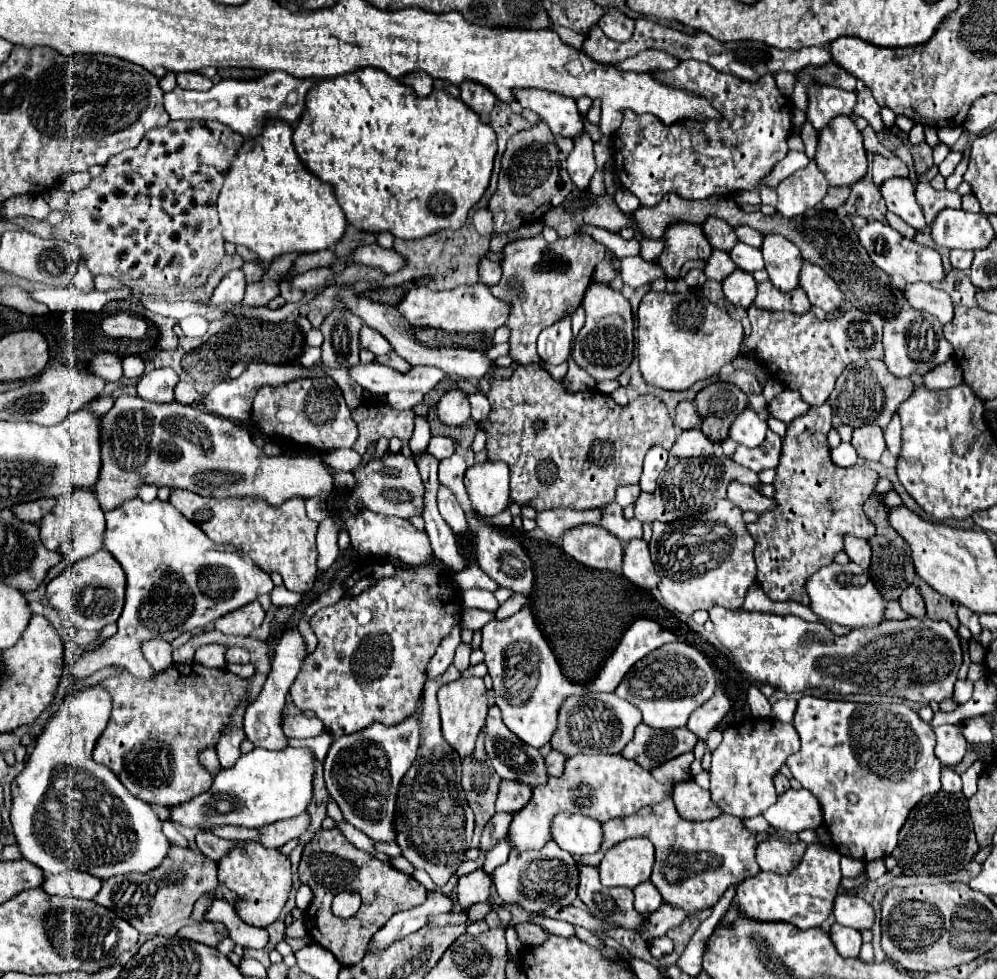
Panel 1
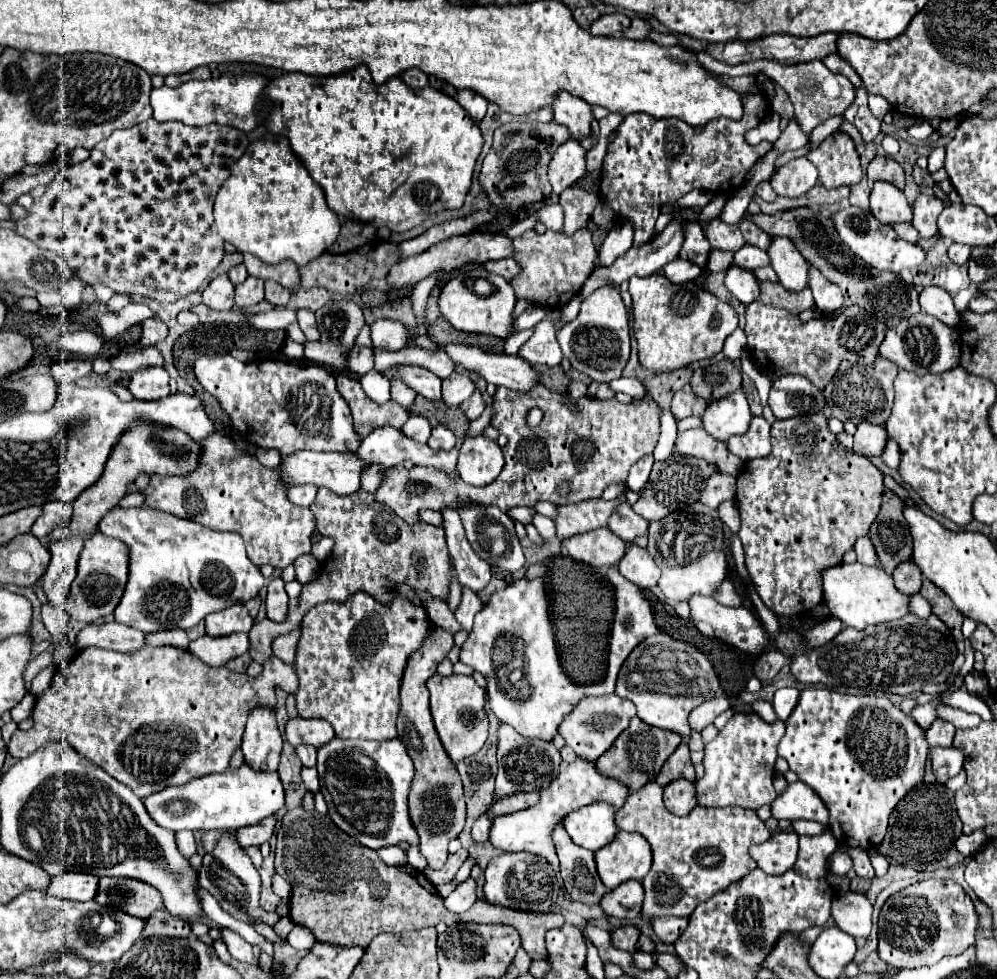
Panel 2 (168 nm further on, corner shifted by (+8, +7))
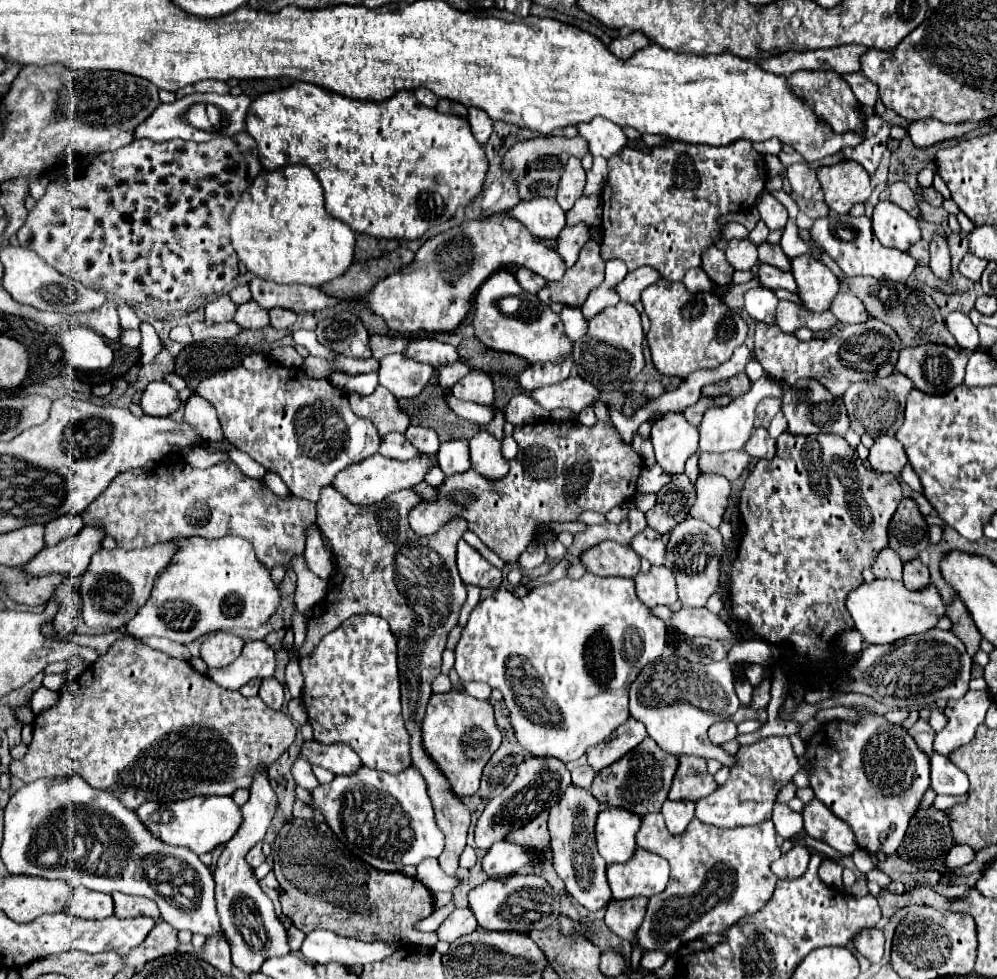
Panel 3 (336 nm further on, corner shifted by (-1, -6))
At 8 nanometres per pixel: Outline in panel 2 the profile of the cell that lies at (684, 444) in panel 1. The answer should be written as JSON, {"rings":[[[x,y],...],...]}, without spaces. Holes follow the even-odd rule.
{"rings":[[[701,428],[681,432],[677,438],[677,444],[675,444],[675,452],[683,454],[683,456],[693,456],[693,458],[705,460],[705,462],[713,464],[717,470],[721,470],[725,474],[733,474],[733,476],[737,476],[739,470],[743,468],[743,460],[737,458],[735,454],[731,454],[725,442],[711,438]]]}

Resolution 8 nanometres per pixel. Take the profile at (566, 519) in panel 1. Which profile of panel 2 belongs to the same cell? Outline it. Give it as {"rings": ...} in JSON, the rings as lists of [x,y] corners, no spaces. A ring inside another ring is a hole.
{"rings":[[[623,492],[617,500],[611,500],[611,502],[605,502],[603,498],[593,498],[591,502],[577,502],[575,506],[561,506],[559,516],[555,518],[557,538],[565,540],[575,534],[585,534],[589,530],[607,526],[609,516],[625,500],[627,498]]]}

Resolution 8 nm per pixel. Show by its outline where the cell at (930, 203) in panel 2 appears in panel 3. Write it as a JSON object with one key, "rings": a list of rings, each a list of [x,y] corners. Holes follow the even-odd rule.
{"rings":[[[934,233],[930,241],[930,267],[940,279],[950,277],[950,253],[948,253],[948,241],[944,235]]]}

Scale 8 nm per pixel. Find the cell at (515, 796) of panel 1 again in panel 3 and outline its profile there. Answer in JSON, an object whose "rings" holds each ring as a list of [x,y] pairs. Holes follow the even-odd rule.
{"rings":[[[540,813],[536,819],[526,823],[524,827],[510,831],[508,841],[528,845],[528,847],[548,847],[550,835],[548,835],[548,813]]]}

